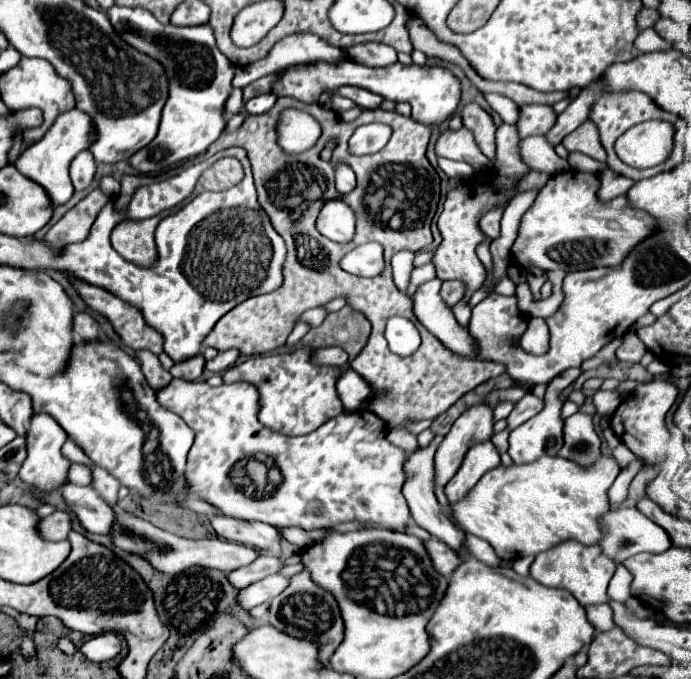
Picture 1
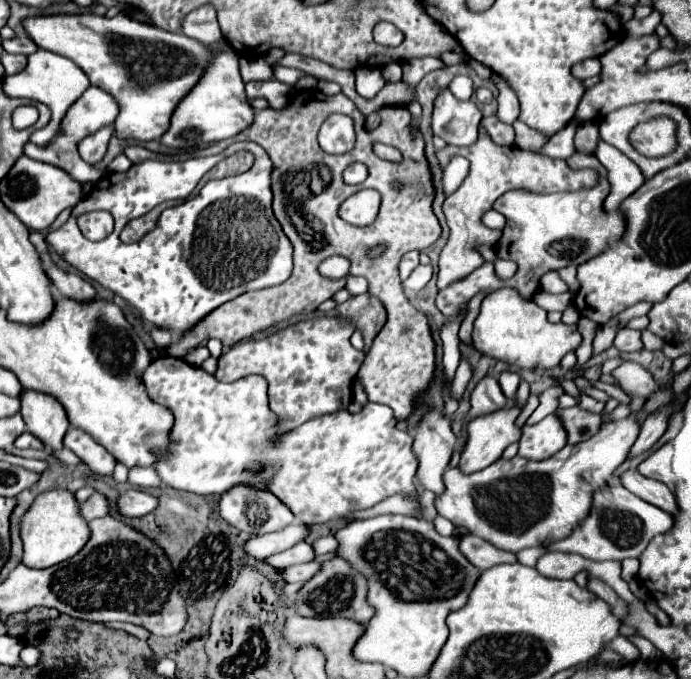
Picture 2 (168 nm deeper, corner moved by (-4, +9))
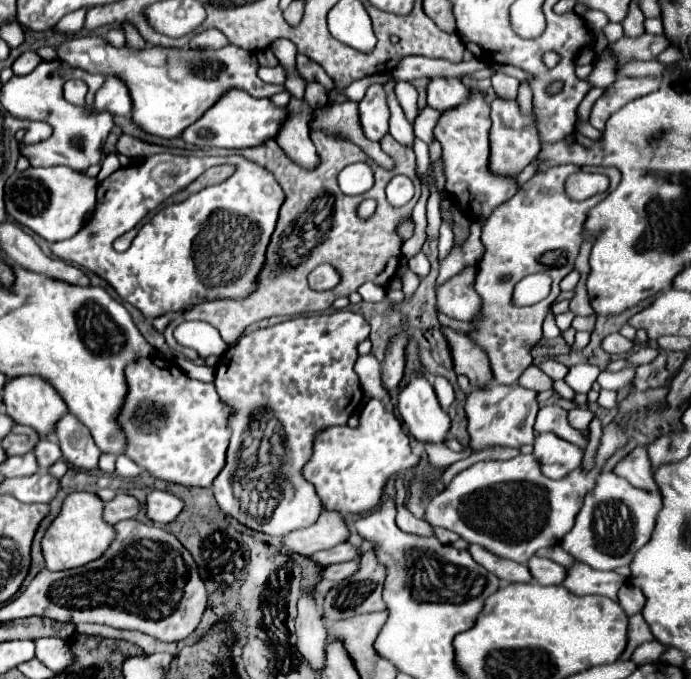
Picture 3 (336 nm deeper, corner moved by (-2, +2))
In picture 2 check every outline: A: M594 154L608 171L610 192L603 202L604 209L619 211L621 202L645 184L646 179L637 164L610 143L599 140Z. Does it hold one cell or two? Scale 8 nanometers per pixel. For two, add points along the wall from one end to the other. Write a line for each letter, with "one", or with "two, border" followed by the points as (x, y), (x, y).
A: one

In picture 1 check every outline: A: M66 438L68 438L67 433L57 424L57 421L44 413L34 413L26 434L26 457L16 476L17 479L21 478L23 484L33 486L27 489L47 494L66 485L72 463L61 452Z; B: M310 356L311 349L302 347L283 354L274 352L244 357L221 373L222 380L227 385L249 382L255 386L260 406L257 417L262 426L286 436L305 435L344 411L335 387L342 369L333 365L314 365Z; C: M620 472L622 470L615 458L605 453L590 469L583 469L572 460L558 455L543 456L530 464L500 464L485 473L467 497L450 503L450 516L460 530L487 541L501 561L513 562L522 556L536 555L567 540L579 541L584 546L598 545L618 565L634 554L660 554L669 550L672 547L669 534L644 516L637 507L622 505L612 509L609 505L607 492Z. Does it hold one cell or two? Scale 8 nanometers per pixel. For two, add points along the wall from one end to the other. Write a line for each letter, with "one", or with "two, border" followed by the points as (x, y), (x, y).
A: one
B: one
C: two, border (611, 509), (601, 519), (605, 532), (599, 540), (599, 544)

